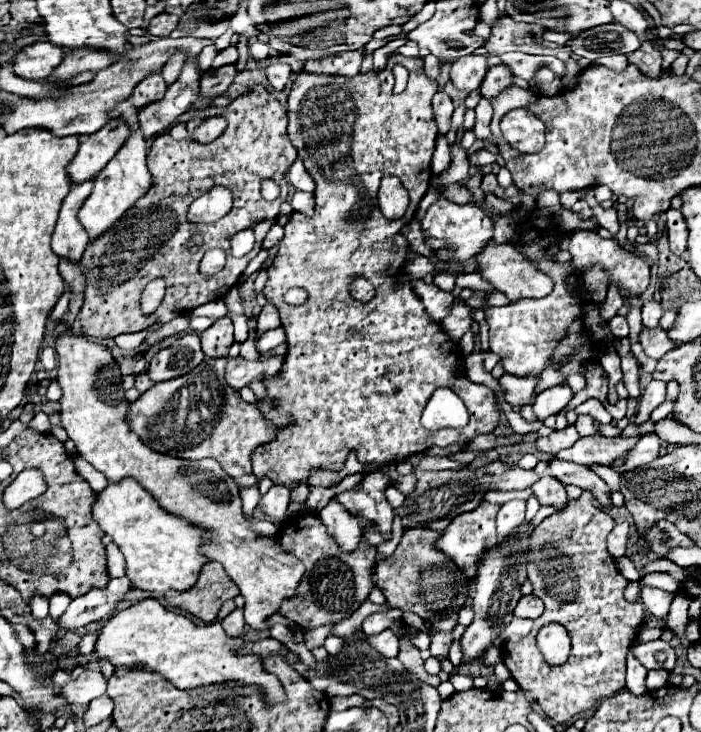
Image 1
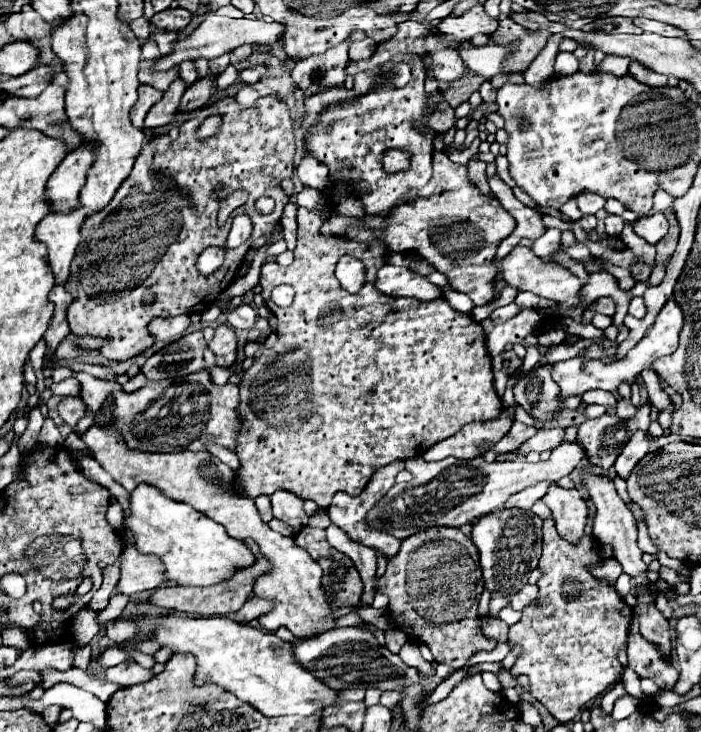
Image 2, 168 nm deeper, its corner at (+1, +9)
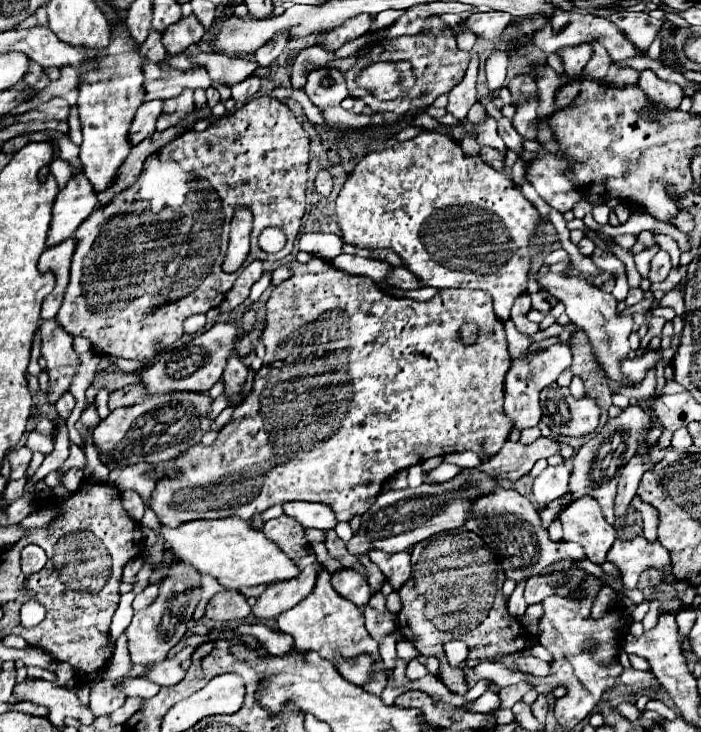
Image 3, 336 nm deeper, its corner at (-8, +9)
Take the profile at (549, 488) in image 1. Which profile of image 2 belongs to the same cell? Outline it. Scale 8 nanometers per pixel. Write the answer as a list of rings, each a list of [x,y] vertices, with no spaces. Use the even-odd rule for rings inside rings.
[[[552,483],[540,501],[550,507],[560,537],[568,541],[578,541],[582,537],[588,507],[578,489],[564,489],[558,483]]]

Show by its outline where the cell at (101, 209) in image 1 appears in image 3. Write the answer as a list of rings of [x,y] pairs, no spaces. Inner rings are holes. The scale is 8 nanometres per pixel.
[[[125,25],[111,29],[111,45],[109,49],[95,51],[95,53],[107,53],[105,57],[99,57],[99,69],[93,73],[81,73],[85,79],[79,85],[79,117],[83,125],[83,143],[81,143],[81,165],[85,171],[85,177],[91,181],[93,189],[105,191],[117,175],[117,169],[125,161],[125,157],[131,151],[127,131],[129,125],[143,103],[145,91],[143,91],[143,57],[139,55],[139,47],[133,45],[133,39],[129,37]]]

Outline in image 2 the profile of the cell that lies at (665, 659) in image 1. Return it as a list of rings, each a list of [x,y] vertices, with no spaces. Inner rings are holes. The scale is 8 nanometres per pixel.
[[[636,619],[632,623],[628,639],[628,665],[640,677],[654,679],[660,689],[672,689],[678,679],[678,671],[674,669],[670,659],[662,655],[660,647],[650,641],[644,641],[644,637],[638,633]]]

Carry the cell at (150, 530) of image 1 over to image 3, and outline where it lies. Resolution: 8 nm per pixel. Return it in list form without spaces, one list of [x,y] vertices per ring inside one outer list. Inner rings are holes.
[[[241,517],[215,521],[189,521],[185,525],[179,525],[177,529],[161,527],[161,531],[169,545],[169,551],[177,559],[197,567],[201,573],[213,575],[227,589],[289,581],[301,573],[293,559],[289,559],[271,539],[267,539],[263,531],[255,529],[249,521]]]

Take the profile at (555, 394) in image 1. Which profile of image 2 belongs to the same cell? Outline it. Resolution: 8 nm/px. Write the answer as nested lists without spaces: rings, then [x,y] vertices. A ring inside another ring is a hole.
[[[670,299],[662,311],[658,313],[656,317],[656,323],[646,331],[646,335],[642,337],[642,341],[628,351],[626,357],[622,359],[614,359],[614,357],[606,357],[602,361],[594,361],[594,359],[584,359],[584,357],[574,357],[574,359],[568,359],[564,363],[556,363],[554,365],[554,381],[558,383],[560,387],[560,395],[558,395],[558,403],[564,403],[568,397],[576,397],[576,395],[582,395],[584,391],[590,391],[590,389],[604,389],[604,391],[612,391],[616,393],[618,385],[622,381],[628,381],[632,383],[640,371],[644,371],[646,367],[652,365],[652,361],[656,361],[658,357],[664,357],[664,355],[670,355],[676,351],[678,347],[678,337],[680,337],[680,331],[684,327],[684,313],[682,313],[682,307]]]

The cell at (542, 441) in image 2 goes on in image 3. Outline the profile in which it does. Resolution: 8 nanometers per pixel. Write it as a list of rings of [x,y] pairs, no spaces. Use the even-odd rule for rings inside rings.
[[[539,437],[531,445],[507,441],[503,449],[489,461],[481,463],[479,469],[487,477],[497,481],[503,481],[503,479],[517,481],[523,475],[527,475],[539,459],[547,459],[549,455],[555,455],[559,451],[561,451],[561,443],[553,441],[551,437]]]

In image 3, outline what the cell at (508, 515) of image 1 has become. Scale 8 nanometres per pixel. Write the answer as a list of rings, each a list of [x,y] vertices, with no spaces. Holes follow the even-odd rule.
[[[567,465],[547,467],[533,483],[533,501],[541,505],[541,503],[551,503],[563,497],[569,483],[569,473],[571,471]]]

